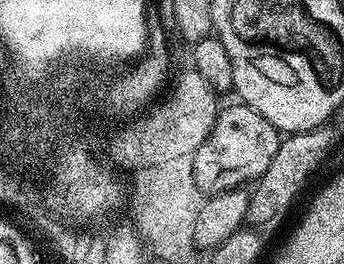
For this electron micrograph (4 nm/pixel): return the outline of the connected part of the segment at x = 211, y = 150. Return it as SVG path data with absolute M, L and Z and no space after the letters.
M243 105L235 106L228 107L225 111L223 108L217 114L209 135L194 153L192 183L200 186L204 193L234 191L251 184L259 179L262 173L266 173L270 161L274 161L274 153L278 153L278 145L282 138L281 132L277 131L274 125L270 125L270 121L266 121L266 117L262 117L262 113L258 113L254 108Z

